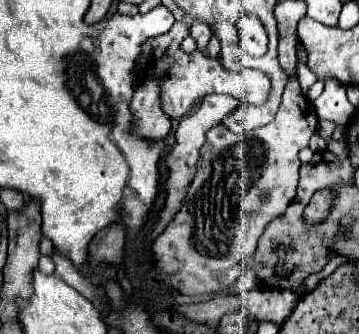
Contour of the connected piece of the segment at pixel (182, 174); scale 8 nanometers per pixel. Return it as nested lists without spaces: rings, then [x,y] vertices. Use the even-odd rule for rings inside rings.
[[[208,95],[208,97],[202,99],[202,105],[196,109],[196,113],[190,113],[180,121],[178,131],[176,131],[176,145],[172,145],[168,155],[164,157],[166,165],[170,169],[170,177],[168,177],[168,183],[166,183],[168,199],[166,199],[166,205],[164,205],[164,211],[162,211],[162,223],[168,221],[168,215],[174,217],[174,213],[180,209],[180,205],[186,197],[186,191],[188,191],[192,179],[194,179],[194,173],[196,173],[196,161],[200,159],[200,149],[206,141],[206,131],[220,125],[234,109],[240,107],[240,103],[242,101],[232,97],[232,95]]]

